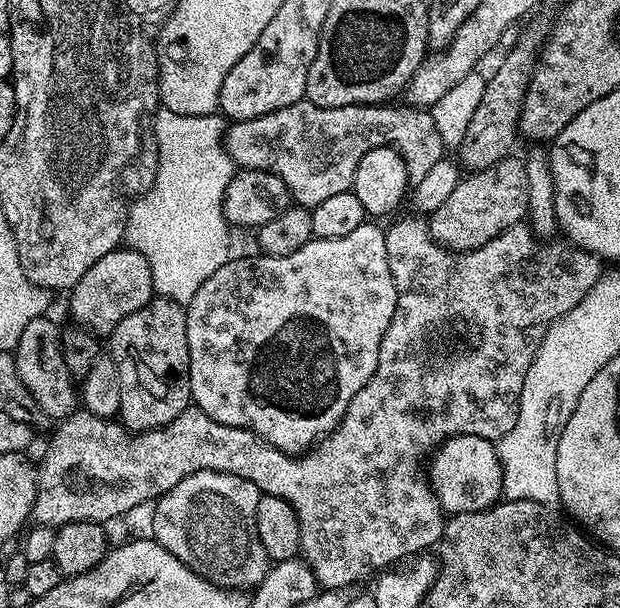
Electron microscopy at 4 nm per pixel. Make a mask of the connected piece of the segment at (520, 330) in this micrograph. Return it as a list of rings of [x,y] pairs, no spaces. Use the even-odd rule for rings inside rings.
[[[413,216],[414,218],[402,218],[394,227],[388,230],[388,264],[392,268],[392,276],[396,284],[396,312],[380,340],[378,349],[378,363],[376,372],[356,396],[352,396],[352,404],[348,404],[346,414],[338,421],[335,430],[331,430],[325,438],[321,439],[313,448],[305,451],[301,456],[286,454],[282,450],[277,450],[275,446],[269,446],[260,436],[253,434],[251,430],[236,428],[235,426],[225,426],[212,416],[208,416],[203,410],[191,404],[187,406],[172,424],[162,426],[159,430],[144,430],[141,432],[131,432],[118,420],[107,420],[100,416],[92,416],[84,408],[79,408],[74,413],[57,423],[54,436],[50,440],[50,447],[46,450],[46,455],[42,458],[42,466],[37,467],[38,471],[38,491],[34,501],[33,521],[40,526],[60,527],[69,522],[101,522],[110,524],[113,518],[121,519],[129,510],[136,508],[136,504],[154,502],[167,494],[180,480],[187,478],[189,474],[194,474],[203,464],[212,464],[213,469],[222,470],[232,476],[240,476],[252,484],[262,494],[280,496],[280,500],[288,500],[296,512],[296,520],[300,520],[300,554],[306,565],[315,576],[319,587],[327,590],[341,590],[353,587],[353,582],[358,582],[361,578],[369,579],[379,572],[398,564],[401,558],[406,558],[409,554],[418,554],[421,550],[437,547],[442,540],[442,530],[446,527],[446,518],[440,500],[434,495],[434,489],[430,486],[427,475],[422,474],[418,469],[423,469],[428,455],[439,444],[452,436],[484,436],[491,440],[503,438],[512,428],[516,428],[516,416],[518,415],[518,405],[520,395],[524,388],[524,376],[528,376],[528,368],[548,332],[548,328],[557,318],[564,316],[580,300],[584,300],[586,293],[596,284],[596,280],[604,273],[603,259],[597,258],[595,254],[580,249],[569,240],[551,241],[543,244],[533,230],[525,221],[517,222],[512,228],[508,228],[500,236],[488,240],[475,250],[447,250],[445,246],[438,245],[428,233],[428,222],[425,217]]]

